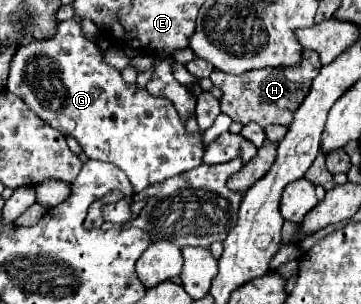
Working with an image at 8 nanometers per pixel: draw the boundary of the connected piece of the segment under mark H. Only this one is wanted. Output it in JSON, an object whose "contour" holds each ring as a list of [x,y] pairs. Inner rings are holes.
{"contour":[[[304,50],[304,58],[302,58],[300,66],[250,70],[248,74],[240,74],[240,76],[230,76],[220,70],[214,70],[210,74],[210,80],[214,86],[218,86],[222,90],[222,98],[220,98],[222,112],[228,114],[234,122],[240,122],[240,124],[256,122],[262,128],[266,128],[270,124],[290,126],[292,116],[294,116],[296,108],[300,106],[300,102],[306,98],[312,78],[316,78],[316,74],[320,72],[320,66],[322,64],[320,64],[318,54],[314,50]]]}

